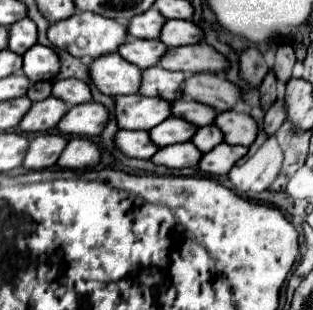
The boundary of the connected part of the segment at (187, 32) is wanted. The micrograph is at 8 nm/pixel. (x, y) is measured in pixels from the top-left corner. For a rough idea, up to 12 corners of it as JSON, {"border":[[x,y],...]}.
{"border":[[167,21],[161,41],[167,47],[195,45],[203,29],[193,21]]}

